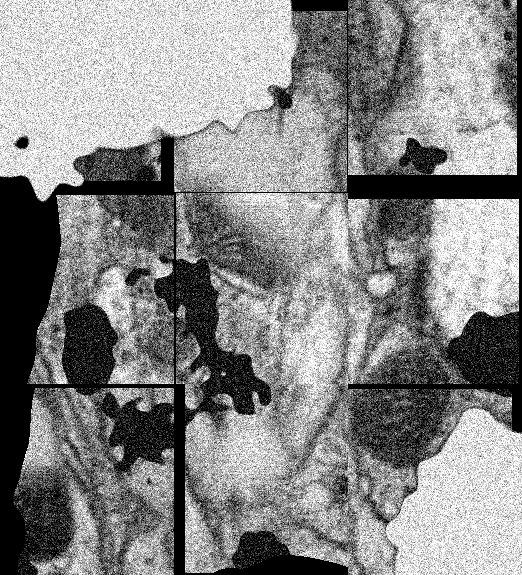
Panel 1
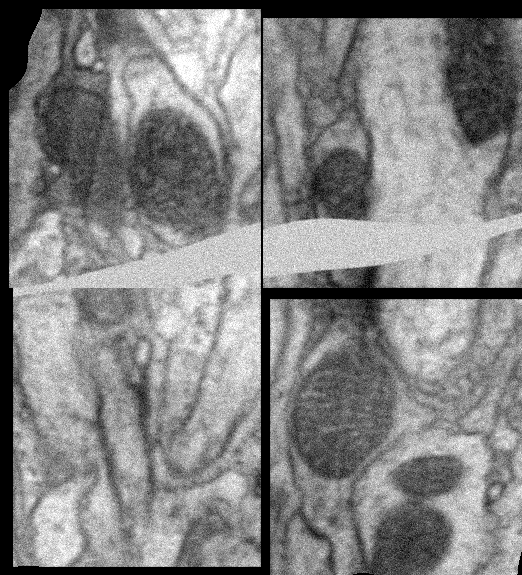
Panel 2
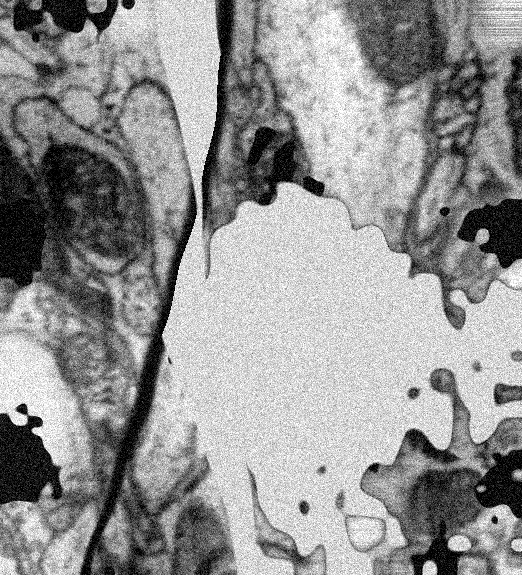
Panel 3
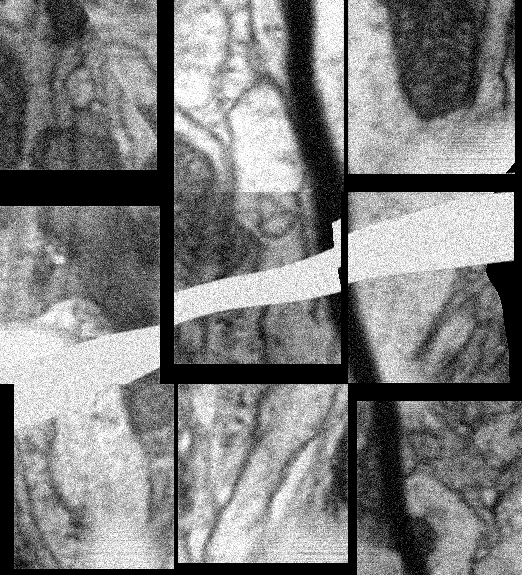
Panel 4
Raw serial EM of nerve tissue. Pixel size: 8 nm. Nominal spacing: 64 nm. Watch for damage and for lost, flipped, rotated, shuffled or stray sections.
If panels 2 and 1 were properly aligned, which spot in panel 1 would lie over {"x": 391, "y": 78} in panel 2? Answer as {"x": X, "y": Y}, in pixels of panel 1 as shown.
{"x": 442, "y": 83}

